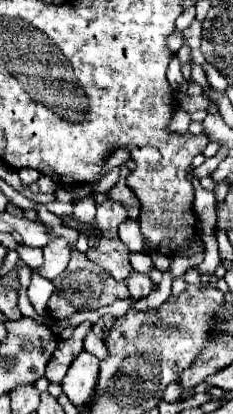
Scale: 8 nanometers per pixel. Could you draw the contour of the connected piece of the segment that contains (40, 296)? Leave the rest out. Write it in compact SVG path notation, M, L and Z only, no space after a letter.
M33 272L31 276L33 276L33 308L37 310L37 314L45 314L45 304L53 294L53 284L47 278L39 276L37 272Z

